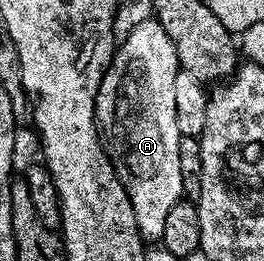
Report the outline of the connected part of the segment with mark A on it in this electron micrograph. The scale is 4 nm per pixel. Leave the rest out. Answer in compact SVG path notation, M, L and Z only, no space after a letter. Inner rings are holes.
M150 20L140 24L116 47L113 59L109 61L109 67L106 68L103 80L97 89L97 125L104 141L107 143L108 149L111 151L113 167L117 169L117 174L121 177L123 185L125 185L125 191L131 200L131 208L135 208L135 224L139 224L139 232L146 243L149 244L160 243L163 228L167 224L167 212L171 212L171 208L175 208L175 204L182 201L185 193L183 172L179 172L179 140L182 136L179 132L179 124L175 124L175 76L178 69L175 44L171 42L171 37L168 36L167 32L163 30L156 20Z

